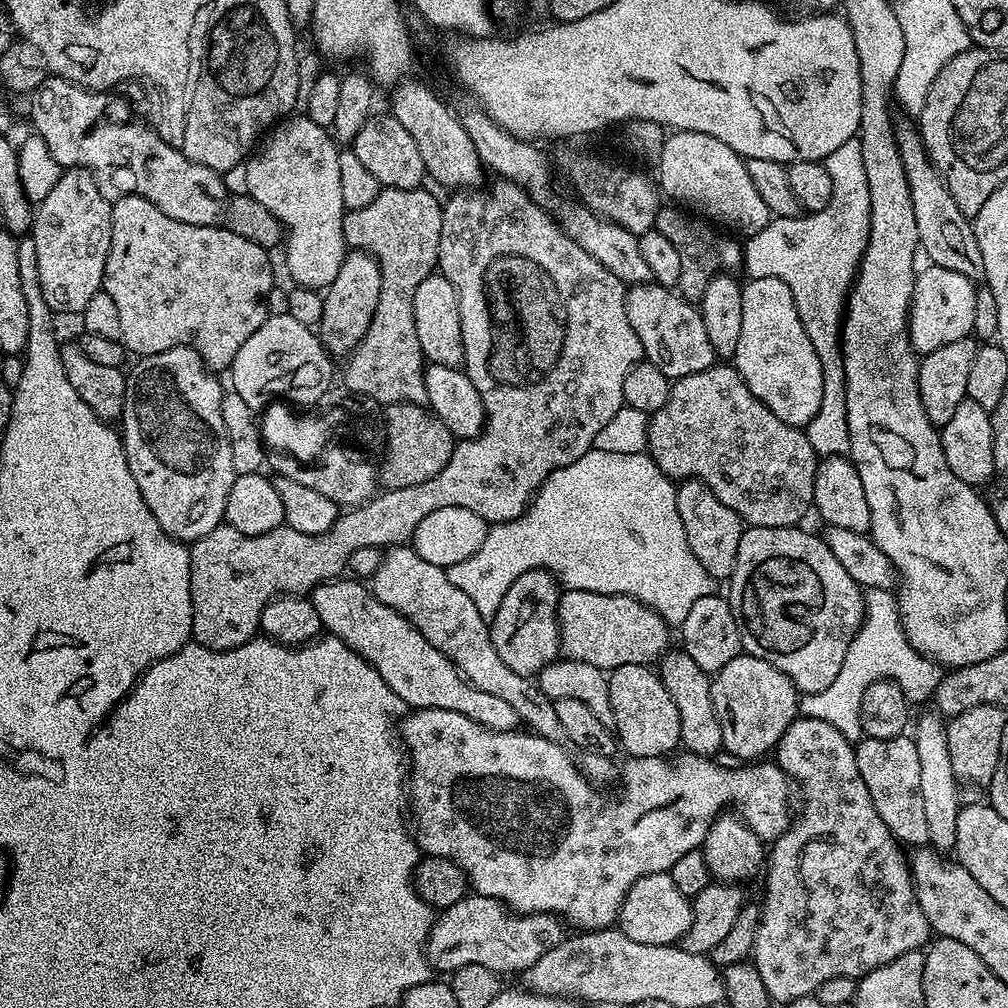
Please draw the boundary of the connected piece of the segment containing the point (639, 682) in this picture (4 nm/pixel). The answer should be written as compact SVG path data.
M626 663L613 669L608 676L610 704L614 711L616 736L629 757L658 757L669 755L680 744L681 722L674 700L649 666Z

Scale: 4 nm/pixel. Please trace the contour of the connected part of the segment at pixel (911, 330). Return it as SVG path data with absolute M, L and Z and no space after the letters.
M937 264L928 266L916 277L912 309L908 312L908 336L918 354L927 354L950 342L969 339L973 335L974 304L977 285L958 270L948 270Z

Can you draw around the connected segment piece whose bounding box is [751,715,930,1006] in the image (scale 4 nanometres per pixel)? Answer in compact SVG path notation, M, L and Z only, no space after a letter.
M797 715L792 725L786 730L786 734L782 734L782 738L776 743L774 763L787 774L789 781L798 785L799 795L800 792L804 795L804 805L801 806L797 816L795 813L787 830L777 840L771 841L770 847L767 849L766 871L762 876L764 900L762 899L760 925L758 934L754 938L751 959L755 963L758 974L762 977L762 986L766 986L768 997L777 1005L788 1006L793 1000L800 1000L804 996L815 994L822 986L822 982L830 982L830 978L839 976L859 978L902 954L923 949L929 943L930 929L926 914L922 914L916 901L916 888L912 885L912 874L905 849L899 840L892 837L886 822L882 822L882 818L878 818L878 810L874 810L874 798L870 798L870 790L866 790L866 782L862 782L862 774L858 774L858 762L853 741L845 738L838 730L834 730L834 726L830 726L830 722Z

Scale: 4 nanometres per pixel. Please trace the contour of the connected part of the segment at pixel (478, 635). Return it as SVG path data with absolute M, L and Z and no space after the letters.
M393 546L383 553L378 570L375 576L371 577L370 589L379 602L385 603L406 617L423 634L426 642L430 642L434 650L441 652L468 683L514 706L521 723L527 729L547 740L560 742L565 739L562 722L558 722L558 710L553 700L540 689L539 683L533 682L529 677L514 674L514 670L510 670L506 662L498 658L498 650L494 650L494 642L488 633L489 621L484 613L478 610L473 596L458 590L455 579L449 576L445 569L434 566L434 562L426 562L426 558L418 558L418 554L411 546Z

